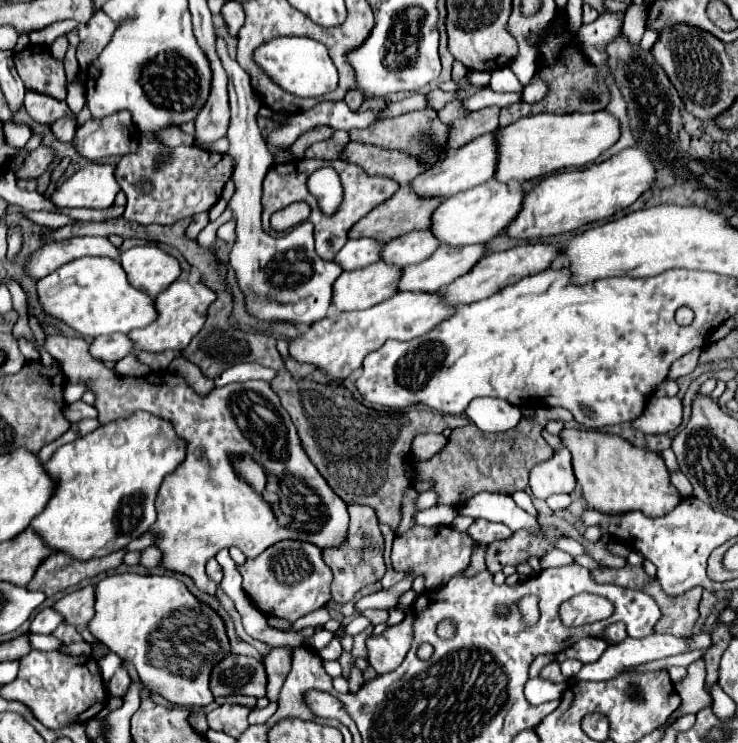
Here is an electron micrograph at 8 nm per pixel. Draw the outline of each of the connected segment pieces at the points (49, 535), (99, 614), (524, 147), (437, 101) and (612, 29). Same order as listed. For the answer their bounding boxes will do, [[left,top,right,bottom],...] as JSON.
[[32,411,186,559],[88,575,230,707],[496,111,620,181],[426,89,456,111],[578,11,624,47]]

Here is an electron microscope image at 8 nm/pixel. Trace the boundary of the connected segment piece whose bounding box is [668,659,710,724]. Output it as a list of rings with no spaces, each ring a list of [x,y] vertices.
[[[698,659],[688,665],[688,677],[676,685],[681,704],[675,714],[672,714],[668,724],[673,723],[677,718],[686,713],[696,713],[698,709],[704,709],[710,705],[710,695],[704,689],[704,679],[706,679],[706,665],[704,659]]]

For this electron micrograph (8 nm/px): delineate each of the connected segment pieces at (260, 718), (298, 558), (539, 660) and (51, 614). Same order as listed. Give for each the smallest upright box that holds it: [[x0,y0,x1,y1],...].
[[248,703,278,725],[238,541,332,621],[529,654,555,678],[30,607,64,633]]

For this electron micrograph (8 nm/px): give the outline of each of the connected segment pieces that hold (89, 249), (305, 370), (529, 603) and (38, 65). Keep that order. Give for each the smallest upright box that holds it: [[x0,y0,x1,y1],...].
[[26,237,120,279],[284,355,316,379],[518,597,538,623],[16,45,66,101]]

